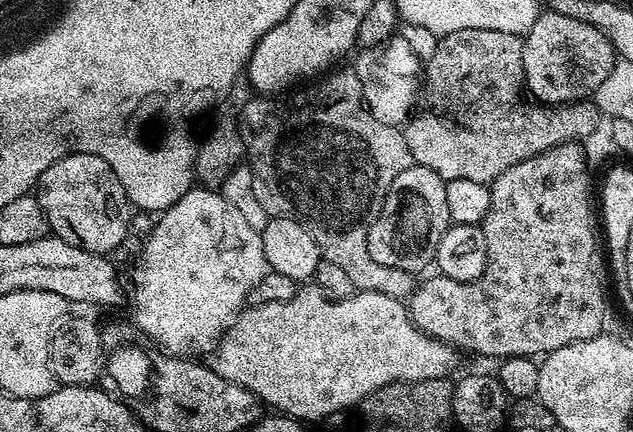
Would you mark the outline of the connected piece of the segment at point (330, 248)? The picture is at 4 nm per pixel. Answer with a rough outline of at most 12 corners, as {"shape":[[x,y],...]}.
{"shape":[[338,70],[237,121],[268,219],[297,220],[356,291],[407,300],[367,228],[412,165]]}

